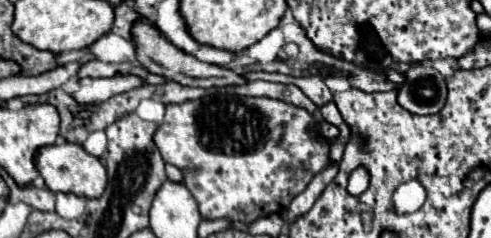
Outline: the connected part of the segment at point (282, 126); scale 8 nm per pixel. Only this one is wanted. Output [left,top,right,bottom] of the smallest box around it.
[154,94,330,222]

